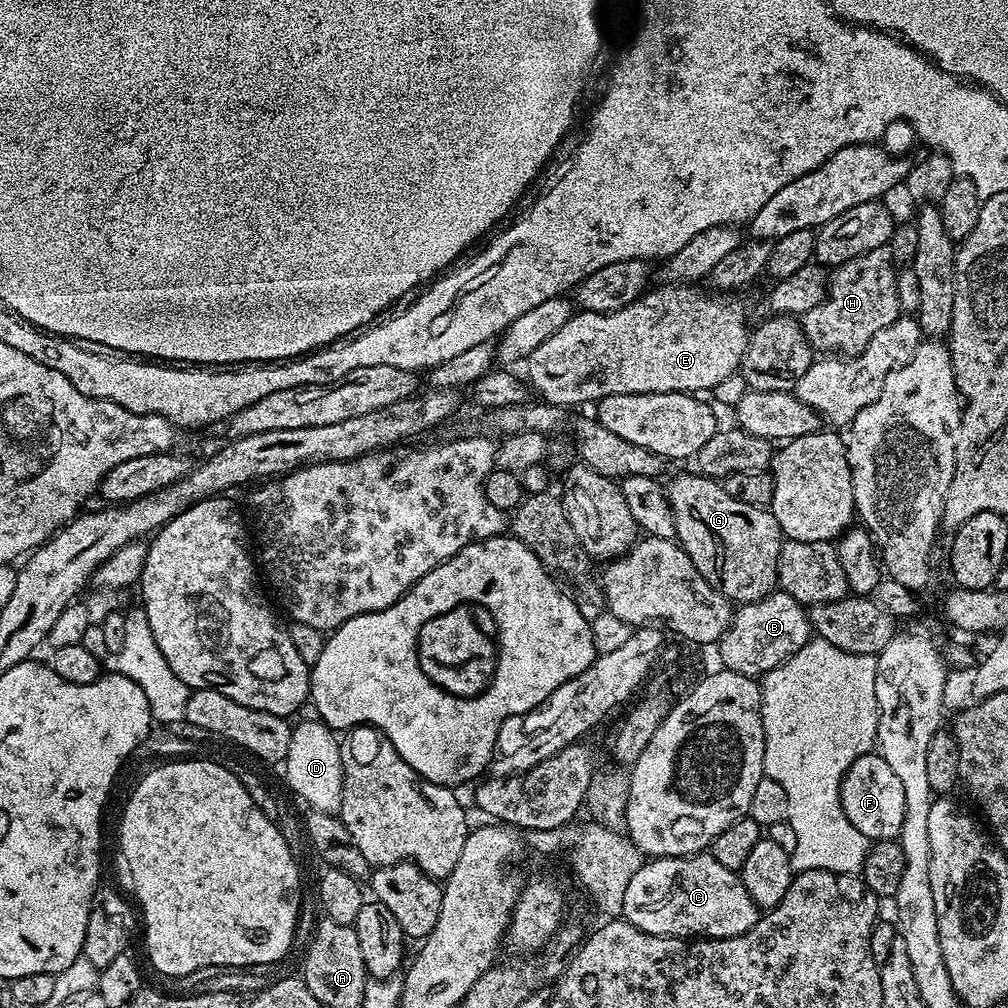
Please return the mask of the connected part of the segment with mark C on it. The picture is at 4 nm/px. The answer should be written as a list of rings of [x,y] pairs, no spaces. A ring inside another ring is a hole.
[[[697,854],[661,856],[644,862],[626,888],[622,916],[629,924],[638,926],[638,930],[655,936],[719,938],[737,936],[750,930],[756,925],[758,909],[737,873],[726,870],[726,866],[722,866],[722,862],[715,860],[711,854]]]

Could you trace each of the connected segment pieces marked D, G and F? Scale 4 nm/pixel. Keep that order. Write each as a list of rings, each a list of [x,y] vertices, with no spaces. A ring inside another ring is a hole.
[[[306,720],[297,723],[292,728],[291,740],[290,740],[290,749],[287,750],[287,758],[284,761],[284,767],[286,767],[286,778],[288,780],[289,786],[304,800],[306,800],[310,805],[311,809],[315,811],[335,813],[341,804],[341,794],[344,788],[344,765],[343,765],[343,751],[340,742],[337,742],[335,736],[337,736],[328,725],[324,724],[323,721],[317,720]]]
[[[691,474],[676,476],[666,484],[668,501],[676,527],[675,539],[690,562],[706,578],[718,585],[722,595],[733,602],[753,604],[777,591],[778,558],[785,542],[774,514],[768,508],[746,506],[726,494],[719,479]]]
[[[868,758],[868,768],[857,762],[848,769],[847,776],[840,783],[840,807],[869,841],[896,840],[904,821],[902,782],[883,758]]]

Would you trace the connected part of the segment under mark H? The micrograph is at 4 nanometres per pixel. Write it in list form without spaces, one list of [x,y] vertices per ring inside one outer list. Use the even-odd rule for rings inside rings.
[[[883,255],[859,256],[831,273],[828,294],[812,312],[802,316],[804,335],[809,345],[824,354],[858,354],[886,326],[899,320],[902,313],[896,293],[895,271],[888,269]]]

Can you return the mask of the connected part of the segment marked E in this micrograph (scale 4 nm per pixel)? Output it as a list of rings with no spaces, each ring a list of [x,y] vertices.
[[[695,283],[690,284],[664,284],[660,288],[653,287],[644,293],[634,302],[630,302],[628,306],[622,306],[620,310],[613,312],[585,312],[577,311],[569,321],[552,337],[546,339],[542,345],[530,353],[526,359],[528,366],[527,383],[530,385],[531,391],[536,392],[541,401],[545,404],[558,404],[561,406],[569,406],[568,404],[588,404],[599,402],[604,396],[613,396],[614,394],[646,394],[647,392],[686,392],[689,394],[704,394],[707,390],[714,390],[718,386],[718,382],[737,375],[741,371],[744,355],[748,350],[750,341],[750,327],[744,321],[744,308],[740,304],[727,304],[727,299],[721,298],[719,295],[713,294],[711,291],[703,292],[700,286]]]

